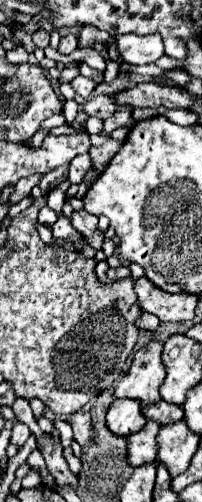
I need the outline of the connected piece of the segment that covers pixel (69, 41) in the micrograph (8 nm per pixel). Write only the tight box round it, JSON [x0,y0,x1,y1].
[58,34,78,54]

